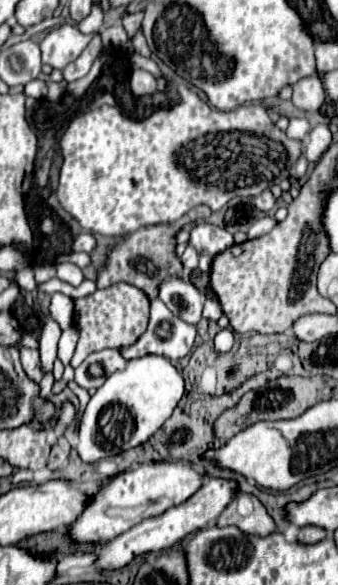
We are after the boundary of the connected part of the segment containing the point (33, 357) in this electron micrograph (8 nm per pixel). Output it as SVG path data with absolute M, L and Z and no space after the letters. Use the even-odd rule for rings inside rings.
M21 347L19 349L21 353L21 365L25 367L25 373L31 381L41 381L43 379L43 373L41 373L41 367L39 367L39 351L37 349L27 349L27 347Z

